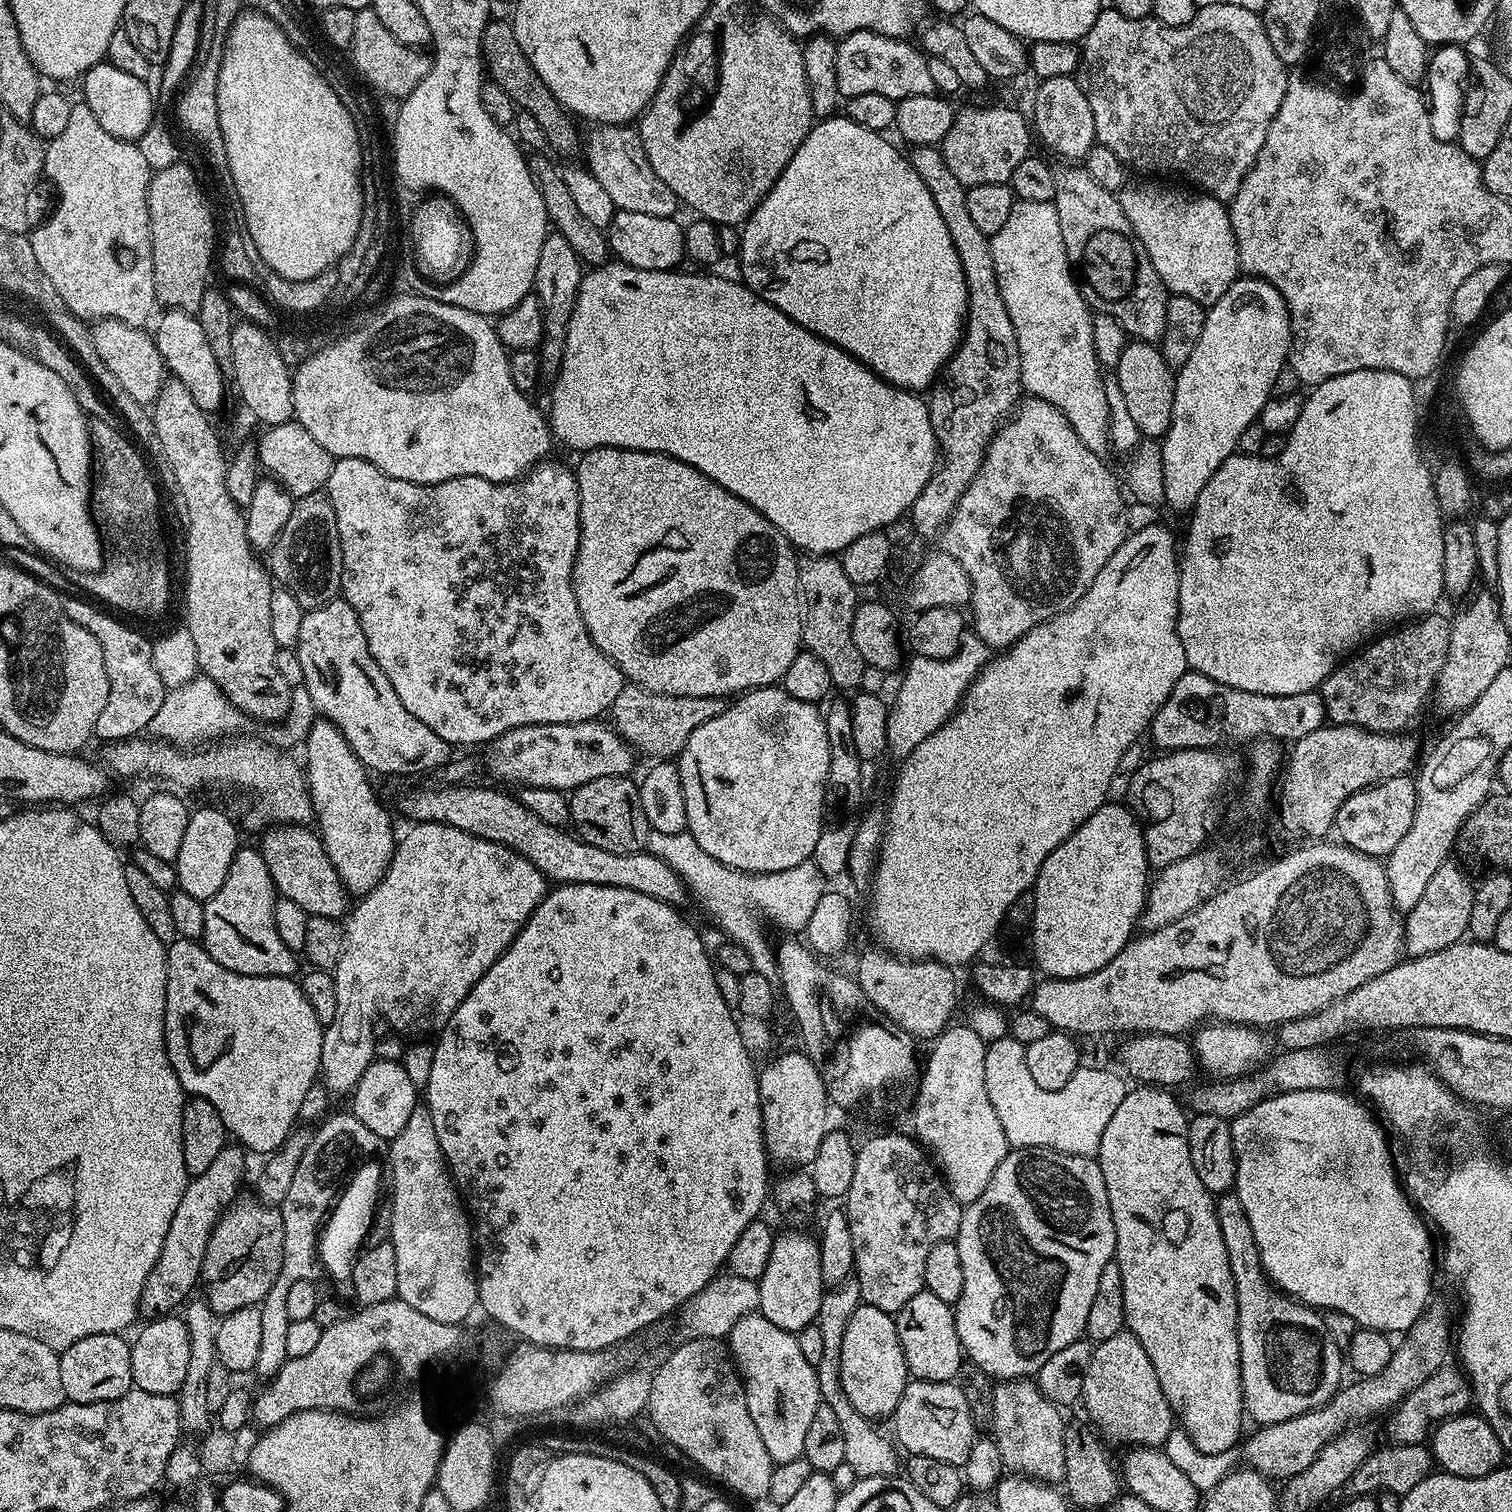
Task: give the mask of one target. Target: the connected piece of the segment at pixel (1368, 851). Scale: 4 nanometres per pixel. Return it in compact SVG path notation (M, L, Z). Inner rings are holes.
M1411 775L1384 780L1369 788L1363 788L1358 794L1346 798L1336 815L1334 832L1348 847L1367 856L1387 858L1402 842L1410 822L1414 822L1416 809L1416 782Z

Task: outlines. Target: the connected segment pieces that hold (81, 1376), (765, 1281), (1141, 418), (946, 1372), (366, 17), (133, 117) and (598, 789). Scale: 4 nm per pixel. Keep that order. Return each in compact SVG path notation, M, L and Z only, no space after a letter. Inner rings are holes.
M90 1334L86 1338L78 1338L78 1342L59 1353L62 1370L62 1390L65 1397L74 1404L90 1402L106 1402L114 1398L122 1398L134 1387L130 1354L132 1345L123 1335Z
M780 1232L775 1237L765 1272L758 1279L758 1311L761 1316L774 1322L774 1326L795 1334L815 1321L826 1291L822 1282L822 1266L818 1262L819 1253L819 1243L813 1237L811 1240L804 1232Z
M1133 339L1126 350L1122 350L1122 358L1118 358L1114 375L1118 378L1118 386L1122 386L1122 394L1126 394L1126 407L1130 409L1141 437L1163 438L1172 421L1176 378L1159 347L1146 340Z
M925 1290L914 1294L914 1298L910 1298L910 1302L906 1302L906 1306L902 1306L902 1310L895 1313L894 1319L898 1330L898 1342L904 1351L909 1377L930 1382L955 1381L962 1363L962 1349L956 1329L956 1313L953 1305L942 1302L942 1298Z
M370 6L359 9L354 18L354 42L350 55L353 66L360 71L361 78L370 87L384 92L380 94L388 98L409 96L414 86L418 86L418 82L426 78L430 67L429 57L423 51L410 49L402 42L398 42L398 38L394 38L390 30L386 30L386 26L378 22L378 14L374 14Z
M101 62L84 73L82 83L84 83L82 103L90 106L90 114L98 118L98 123L102 125L102 130L106 130L106 134L114 134L114 138L137 142L154 123L149 81L139 80L124 73L123 70L118 70L118 66Z
M628 776L594 778L594 782L586 782L571 793L568 805L575 835L590 846L610 850L610 854L630 854L647 849L650 829L646 822L646 810L642 810L642 798L635 779Z

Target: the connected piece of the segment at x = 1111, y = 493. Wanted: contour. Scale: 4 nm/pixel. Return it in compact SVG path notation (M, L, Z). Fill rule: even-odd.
M1035 398L1025 399L996 429L994 437L985 450L984 461L981 462L980 469L968 484L968 488L957 502L952 516L942 529L943 552L950 554L950 558L958 558L962 570L966 570L966 574L970 578L972 587L971 631L978 638L982 638L982 642L989 650L1009 648L1015 640L1022 638L1022 634L1034 630L1034 626L1073 608L1078 602L1078 598L1082 598L1082 594L1086 594L1086 590L1090 590L1090 582L1094 582L1094 578L1098 578L1098 570L1102 570L1102 566L1106 566L1106 562L1110 562L1114 550L1118 550L1118 546L1122 546L1125 536L1129 535L1126 522L1126 496L1122 491L1121 481L1119 484L1115 474L1100 460L1103 460L1101 453L1090 450L1090 446L1086 446L1086 442L1082 442L1082 438L1078 438L1078 434L1074 434L1074 426L1070 426L1070 422L1062 414L1062 410L1050 406L1050 402L1042 402Z

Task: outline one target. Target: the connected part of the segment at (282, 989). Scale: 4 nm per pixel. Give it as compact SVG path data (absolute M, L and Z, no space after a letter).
M177 938L173 944L167 945L168 977L166 978L166 1010L164 1011L164 1041L170 1058L170 1066L174 1074L178 1074L178 1082L184 1087L189 1097L206 1098L214 1110L218 1110L218 1118L228 1127L229 1133L236 1136L241 1145L249 1153L264 1152L271 1154L277 1152L289 1136L293 1135L295 1124L300 1120L302 1101L306 1099L306 1090L317 1083L320 1075L320 1059L322 1058L322 1038L324 1028L314 1018L314 1010L310 1002L306 1002L306 994L302 994L299 983L290 976L247 976L226 970L204 949L203 943L195 940L182 940Z

